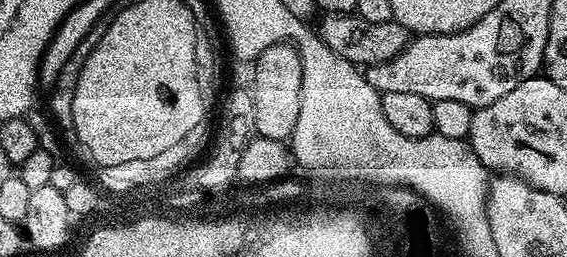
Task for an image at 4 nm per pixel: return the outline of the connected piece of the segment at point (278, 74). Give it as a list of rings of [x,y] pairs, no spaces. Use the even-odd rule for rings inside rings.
[[[278,44],[263,51],[254,61],[253,85],[255,131],[259,136],[285,142],[296,128],[300,113],[301,98],[301,58],[290,44]]]

